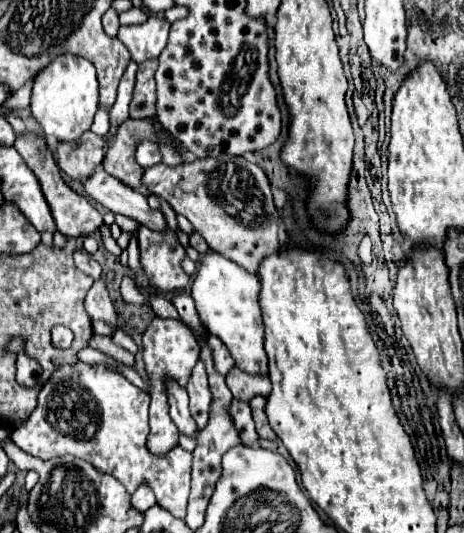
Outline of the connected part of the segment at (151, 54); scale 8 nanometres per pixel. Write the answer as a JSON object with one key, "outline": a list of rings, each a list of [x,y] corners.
{"outline":[[[149,16],[145,24],[139,26],[121,26],[117,38],[127,46],[131,52],[131,58],[135,62],[151,60],[161,54],[161,50],[167,44],[169,34],[169,22],[157,16]]]}

